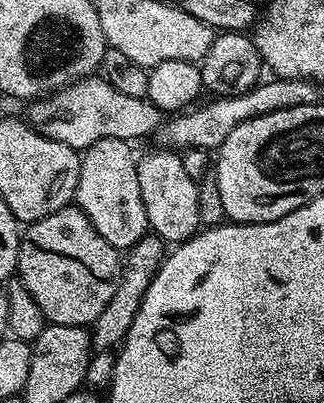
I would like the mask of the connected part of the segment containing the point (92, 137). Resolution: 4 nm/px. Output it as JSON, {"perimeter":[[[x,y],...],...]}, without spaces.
{"perimeter":[[[96,74],[31,101],[29,108],[32,109],[26,115],[26,120],[37,132],[77,150],[89,148],[101,138],[136,142],[139,136],[146,136],[152,131],[155,133],[162,124],[160,109],[155,108],[148,99],[130,98],[130,94],[114,90],[114,86]]]}

